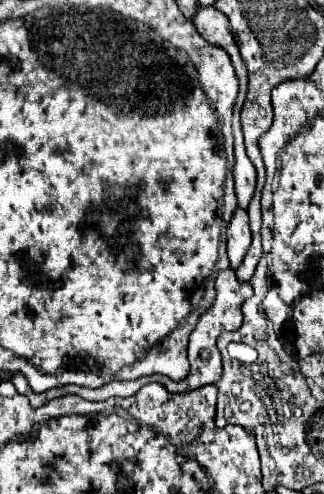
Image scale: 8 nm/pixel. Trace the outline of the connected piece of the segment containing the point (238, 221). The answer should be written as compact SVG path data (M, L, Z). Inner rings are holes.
M237 207L229 225L227 225L227 255L231 261L231 269L237 269L243 261L247 249L251 245L251 229L247 211Z

